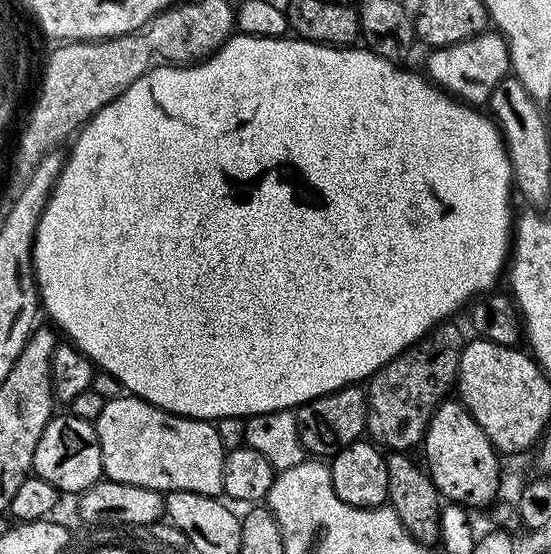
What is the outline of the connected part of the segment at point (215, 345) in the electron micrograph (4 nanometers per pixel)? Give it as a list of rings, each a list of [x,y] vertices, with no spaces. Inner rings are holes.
[[[242,33],[232,34],[223,44],[223,48],[201,63],[193,63],[186,67],[152,67],[140,79],[133,81],[133,85],[125,89],[120,99],[105,105],[83,124],[70,144],[71,156],[66,156],[59,180],[51,190],[45,209],[39,215],[35,244],[31,246],[31,266],[45,315],[47,311],[48,317],[52,319],[50,322],[60,332],[63,330],[67,334],[64,335],[66,342],[73,344],[85,357],[89,357],[98,370],[117,377],[124,392],[134,395],[137,399],[144,399],[146,403],[152,403],[154,407],[160,407],[163,411],[171,411],[174,415],[188,415],[190,419],[218,421],[229,417],[250,417],[274,411],[290,411],[298,409],[302,403],[339,391],[342,387],[359,385],[370,380],[371,376],[380,371],[390,359],[397,357],[406,347],[411,347],[424,335],[428,335],[437,324],[450,320],[454,311],[459,311],[464,306],[463,311],[480,293],[490,292],[494,288],[491,286],[498,281],[499,274],[502,271],[504,274],[509,263],[509,252],[513,247],[511,158],[507,155],[507,144],[503,142],[498,123],[490,114],[483,112],[482,115],[479,112],[482,110],[456,99],[454,95],[448,95],[443,88],[435,86],[430,79],[420,72],[419,76],[415,71],[418,70],[391,62],[359,45],[326,47],[323,43],[311,43],[298,37],[266,39]]]

